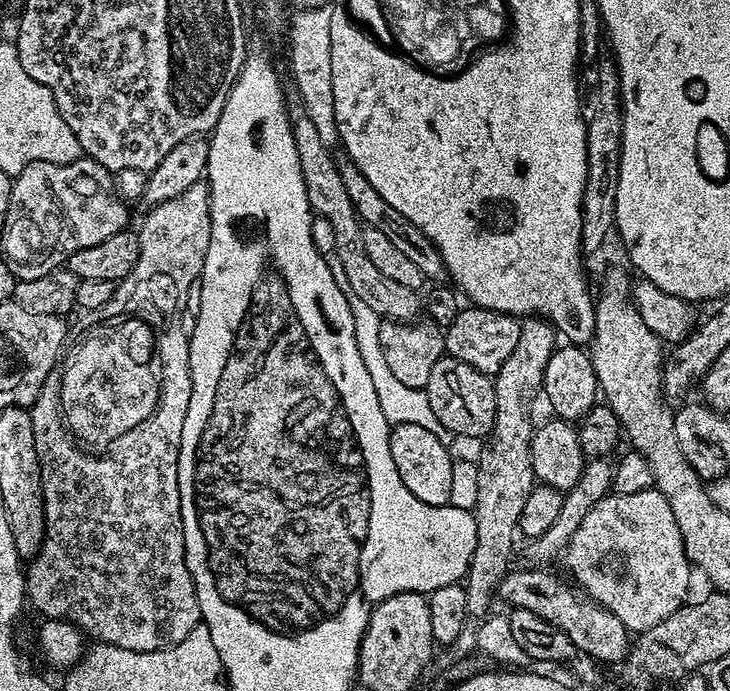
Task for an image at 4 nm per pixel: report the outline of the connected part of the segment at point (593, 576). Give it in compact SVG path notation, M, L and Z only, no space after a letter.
M655 487L638 490L638 494L604 496L602 502L598 502L598 506L594 506L594 510L582 518L582 526L574 530L574 538L570 538L566 549L567 556L568 564L576 575L575 583L611 616L618 618L629 633L639 634L650 630L674 614L689 599L688 587L692 584L694 568L687 558L670 503Z

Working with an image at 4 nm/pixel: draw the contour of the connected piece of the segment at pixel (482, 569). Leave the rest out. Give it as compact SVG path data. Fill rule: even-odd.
M530 316L520 320L518 346L514 346L514 354L502 362L502 370L498 370L494 377L494 426L488 437L483 441L483 448L476 457L475 466L478 470L477 501L472 509L475 518L475 548L474 557L468 567L468 574L464 579L467 590L467 610L471 617L484 615L490 602L494 600L494 593L499 589L500 582L510 570L510 556L519 529L522 509L526 506L526 499L535 488L536 479L533 474L532 460L532 399L541 395L544 387L544 371L546 362L550 362L553 352L558 347L558 333L549 321Z

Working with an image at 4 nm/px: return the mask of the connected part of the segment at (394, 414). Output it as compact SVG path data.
M334 254L328 256L328 265L330 274L334 274L334 282L338 282L340 289L348 293L350 310L354 314L354 338L358 342L358 354L362 354L362 362L374 382L374 391L378 393L378 406L382 406L382 414L386 414L388 425L422 426L423 429L430 430L430 434L434 434L434 438L438 438L438 442L451 445L454 440L452 432L446 430L446 426L442 426L442 422L438 422L438 417L434 415L434 410L430 407L427 391L404 385L399 378L394 378L393 372L390 371L390 366L386 363L386 353L382 351L382 330L380 329L382 317L374 314L374 310L370 310L370 306L366 306L366 302L362 302L362 298L358 298L358 294L350 292L350 282L346 282L346 273L342 270L342 262L338 262L338 258Z

